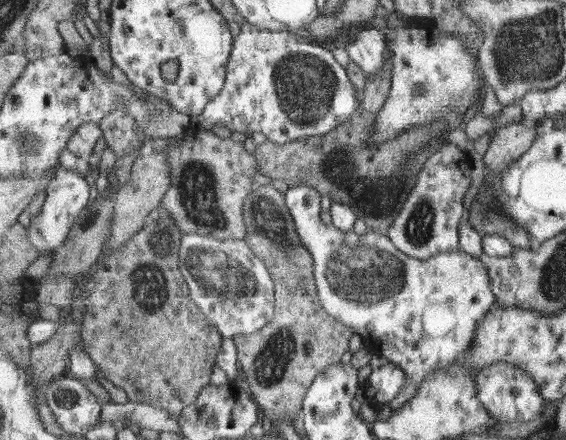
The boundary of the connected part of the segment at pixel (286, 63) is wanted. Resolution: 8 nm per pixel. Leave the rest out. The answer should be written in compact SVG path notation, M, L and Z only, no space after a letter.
M245 21L242 30L234 37L234 48L227 66L227 81L224 88L205 109L195 117L201 131L208 131L216 124L225 126L230 132L261 131L273 143L285 146L307 135L327 135L349 118L359 107L357 89L349 81L347 69L333 57L330 46L314 43L299 32L272 32L262 30Z

